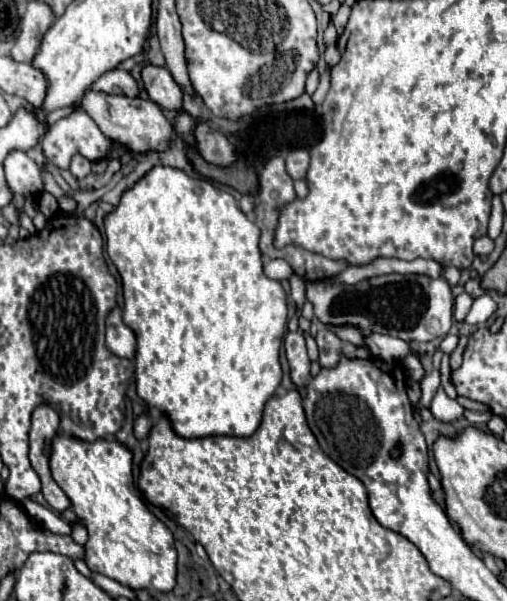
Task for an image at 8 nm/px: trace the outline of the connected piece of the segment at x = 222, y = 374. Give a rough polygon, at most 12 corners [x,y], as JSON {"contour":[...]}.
{"contour":[[155,166],[105,216],[137,394],[251,436],[287,294],[259,228]]}

